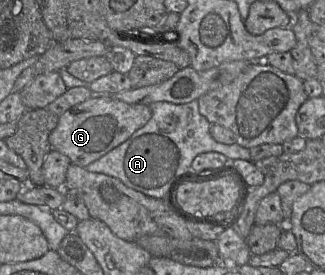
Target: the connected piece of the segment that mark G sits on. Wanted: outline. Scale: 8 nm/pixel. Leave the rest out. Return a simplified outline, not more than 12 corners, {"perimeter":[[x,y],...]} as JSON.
{"perimeter":[[92,96],[59,116],[51,150],[85,168],[146,125],[149,105]]}

